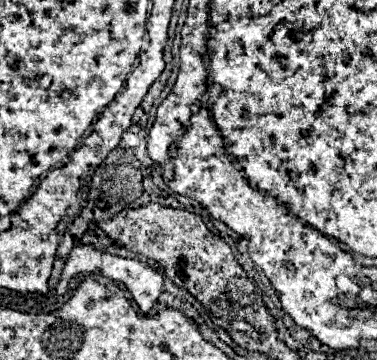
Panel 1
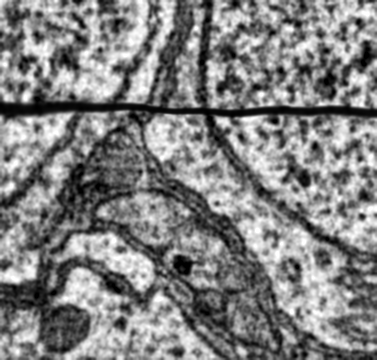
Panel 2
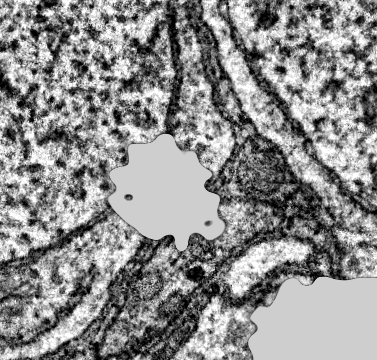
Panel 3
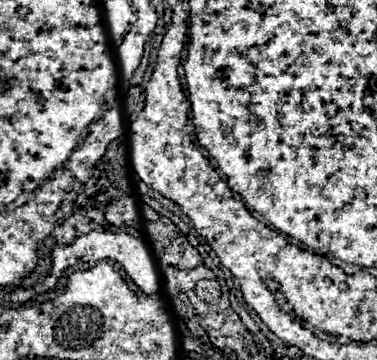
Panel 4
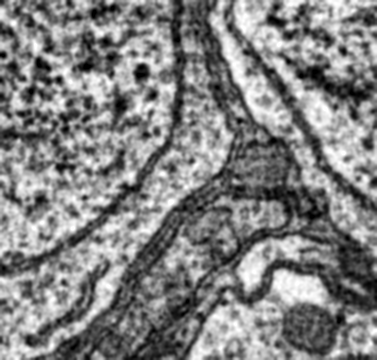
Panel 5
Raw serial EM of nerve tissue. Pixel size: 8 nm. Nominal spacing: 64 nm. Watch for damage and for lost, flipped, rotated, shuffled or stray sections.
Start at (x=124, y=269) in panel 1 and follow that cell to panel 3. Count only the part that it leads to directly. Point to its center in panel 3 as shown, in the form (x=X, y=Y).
(x=252, y=266)

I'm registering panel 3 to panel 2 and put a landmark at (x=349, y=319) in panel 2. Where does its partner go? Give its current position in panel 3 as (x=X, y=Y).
(x=27, y=324)

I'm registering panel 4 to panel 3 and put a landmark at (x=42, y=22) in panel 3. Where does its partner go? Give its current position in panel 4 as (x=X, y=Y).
(x=327, y=24)

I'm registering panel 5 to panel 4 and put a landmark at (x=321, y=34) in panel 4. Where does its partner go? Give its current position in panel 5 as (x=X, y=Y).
(x=48, y=32)

